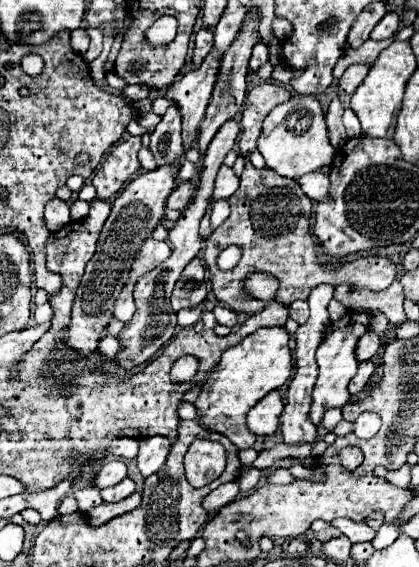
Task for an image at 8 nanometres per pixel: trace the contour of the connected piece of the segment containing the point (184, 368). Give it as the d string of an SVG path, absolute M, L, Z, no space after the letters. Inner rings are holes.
M181 356L175 360L171 368L171 380L173 382L191 382L191 378L199 372L199 360L195 356Z

